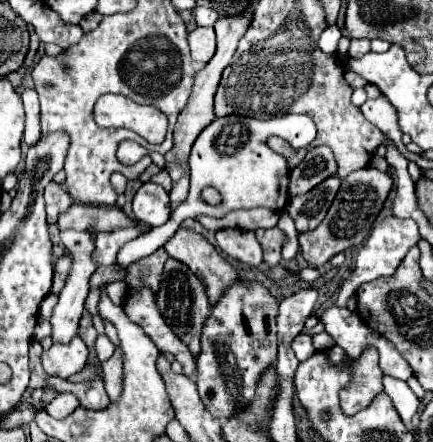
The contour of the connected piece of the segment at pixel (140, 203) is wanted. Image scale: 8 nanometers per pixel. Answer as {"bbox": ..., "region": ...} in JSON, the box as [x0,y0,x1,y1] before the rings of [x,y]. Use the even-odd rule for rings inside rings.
{"bbox":[132,182,172,226],"region":[[[144,182],[140,190],[134,194],[132,210],[140,222],[148,226],[162,226],[168,222],[172,214],[170,196],[160,184]]]}

